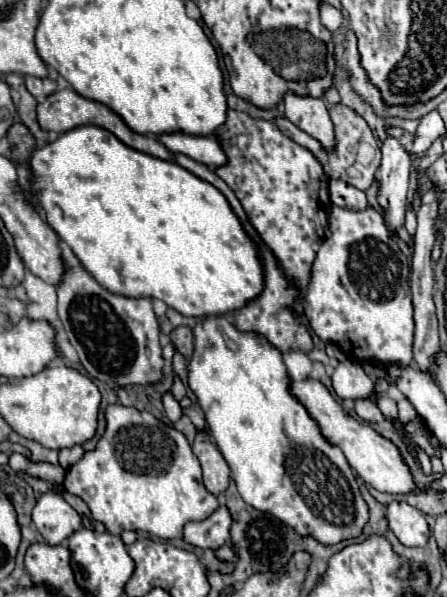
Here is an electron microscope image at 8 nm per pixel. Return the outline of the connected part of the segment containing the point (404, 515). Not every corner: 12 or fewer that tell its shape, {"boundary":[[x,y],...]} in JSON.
{"boundary":[[406,502],[388,504],[386,520],[404,546],[426,546],[426,516]]}

